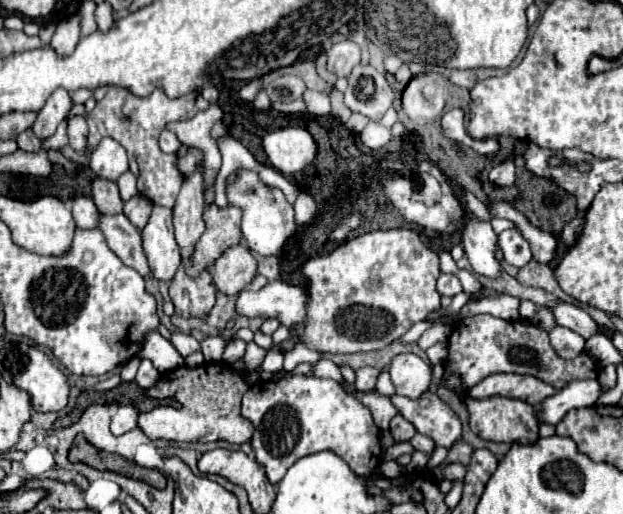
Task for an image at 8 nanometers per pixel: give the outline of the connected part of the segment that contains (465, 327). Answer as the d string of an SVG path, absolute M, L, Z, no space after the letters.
M476 314L464 318L450 336L450 354L448 368L458 372L464 380L464 390L470 390L490 374L512 372L512 374L530 374L542 382L554 386L556 390L564 388L574 378L598 378L598 366L592 356L582 352L574 360L562 360L548 342L548 332L538 326L516 320L506 322L490 314Z

